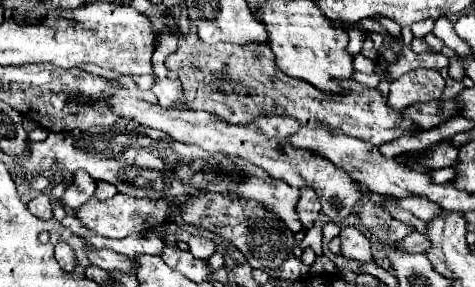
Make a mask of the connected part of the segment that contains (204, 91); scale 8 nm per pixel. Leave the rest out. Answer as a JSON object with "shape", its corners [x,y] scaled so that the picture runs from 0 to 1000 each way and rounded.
{"shape":[[[400,77],[400,111],[375,132],[375,174],[349,202],[349,237],[371,251],[387,300],[387,348],[396,383],[434,383],[467,418],[497,432],[526,432],[547,404],[611,404],[632,432],[691,432],[703,460],[749,474],[787,509],[834,488],[859,460],[876,460],[859,411],[825,383],[792,307],[737,307],[720,279],[720,321],[678,321],[644,279],[611,272],[581,237],[564,146],[531,146],[518,160],[438,160],[413,118],[413,84]]]}

